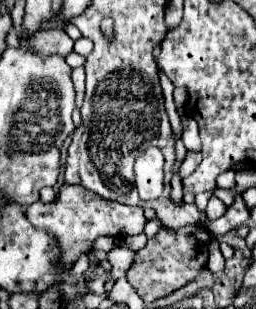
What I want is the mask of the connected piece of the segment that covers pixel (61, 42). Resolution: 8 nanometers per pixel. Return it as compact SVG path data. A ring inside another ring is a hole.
M49 30L49 32L37 32L37 36L31 38L31 50L39 54L61 54L67 56L73 50L73 40L67 36L65 30Z

